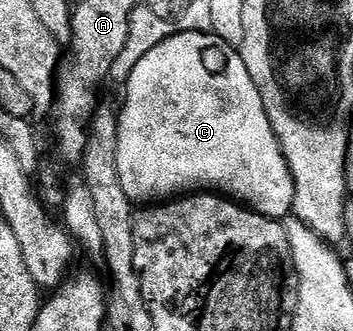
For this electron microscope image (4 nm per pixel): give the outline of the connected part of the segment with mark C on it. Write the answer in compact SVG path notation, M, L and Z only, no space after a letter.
M207 31L194 33L176 32L172 37L157 44L147 55L133 67L133 75L125 86L127 102L119 113L119 146L117 147L117 175L121 179L121 187L125 187L125 195L133 203L163 203L168 199L178 199L184 195L195 195L200 191L222 195L254 213L260 213L266 217L283 219L294 210L295 207L295 180L289 171L289 163L279 146L277 135L269 123L269 115L265 115L265 107L261 103L261 95L249 75L249 71L243 62L243 56L238 48L228 45L226 41Z

